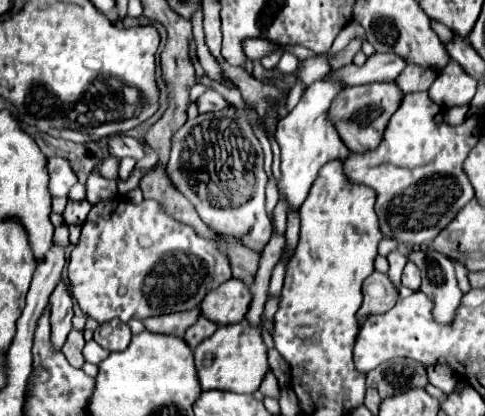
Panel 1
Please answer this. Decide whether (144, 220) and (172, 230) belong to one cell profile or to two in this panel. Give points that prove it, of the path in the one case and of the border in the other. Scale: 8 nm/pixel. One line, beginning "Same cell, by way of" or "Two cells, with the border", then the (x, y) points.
Same cell, by way of (165, 230)

